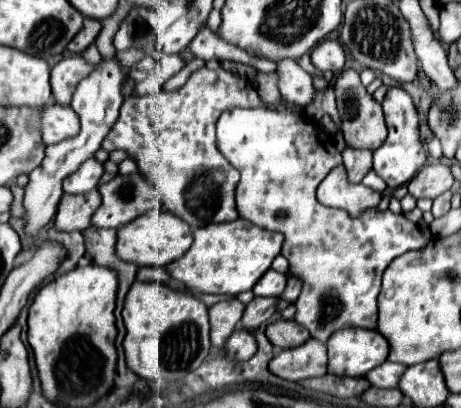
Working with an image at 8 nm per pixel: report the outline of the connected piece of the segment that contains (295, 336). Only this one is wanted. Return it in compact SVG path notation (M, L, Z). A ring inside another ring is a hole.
M276 320L276 322L268 324L266 336L278 350L300 346L310 338L308 330L304 326L300 326L296 320Z

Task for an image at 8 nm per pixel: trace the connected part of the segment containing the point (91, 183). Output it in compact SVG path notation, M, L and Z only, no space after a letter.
M88 158L68 180L64 180L64 192L68 194L86 194L98 186L100 176L104 174L104 166L96 158Z

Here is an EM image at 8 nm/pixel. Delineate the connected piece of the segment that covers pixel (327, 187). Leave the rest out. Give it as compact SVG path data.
M336 166L324 182L318 186L318 200L324 206L342 208L349 212L353 217L360 216L368 208L378 206L382 194L371 188L364 186L362 183L350 184L346 180L346 168Z

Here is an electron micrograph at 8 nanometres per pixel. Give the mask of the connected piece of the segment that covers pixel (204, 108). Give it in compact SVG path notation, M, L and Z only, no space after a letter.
M200 68L174 92L160 90L140 98L126 98L102 148L106 152L128 152L138 164L138 170L152 182L162 206L192 228L232 222L238 218L234 194L240 174L216 148L216 120L222 112L232 108L252 108L260 104L260 96L250 80L222 68Z

